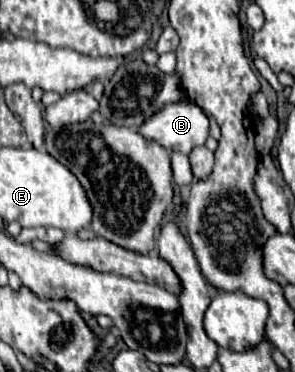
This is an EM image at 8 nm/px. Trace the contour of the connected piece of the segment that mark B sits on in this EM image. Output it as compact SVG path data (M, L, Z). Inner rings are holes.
M191 101L171 103L149 117L139 127L139 133L157 141L167 151L191 153L191 149L205 145L209 137L209 117Z

